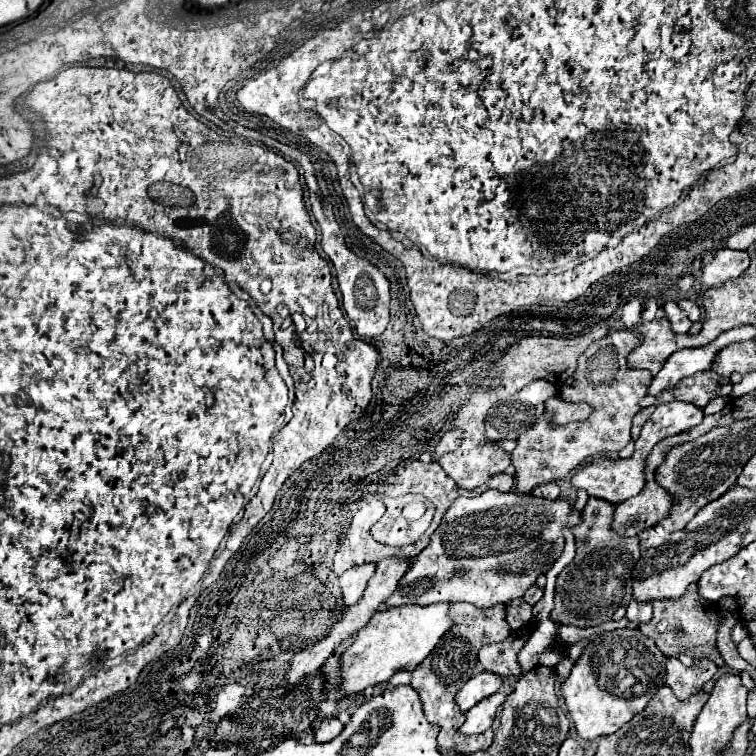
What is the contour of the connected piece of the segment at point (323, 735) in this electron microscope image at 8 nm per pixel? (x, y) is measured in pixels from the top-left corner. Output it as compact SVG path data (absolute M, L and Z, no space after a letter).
M325 717L321 721L321 725L317 727L317 731L315 731L315 739L319 743L325 743L325 741L335 739L341 731L343 731L343 723L337 717Z

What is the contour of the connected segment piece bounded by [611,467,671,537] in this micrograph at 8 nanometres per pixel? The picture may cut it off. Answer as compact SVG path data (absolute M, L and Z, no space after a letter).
M647 467L647 485L637 497L627 499L625 503L617 505L611 527L623 537L637 537L643 529L657 525L671 509L671 495L659 489L657 481L653 481L653 471Z

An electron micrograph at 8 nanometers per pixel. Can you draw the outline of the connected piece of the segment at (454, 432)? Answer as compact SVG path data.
M451 429L445 433L445 437L441 437L441 441L437 443L435 451L433 451L433 459L441 457L443 453L449 453L449 451L455 451L459 447L459 441L461 441L463 433L459 433L459 429Z

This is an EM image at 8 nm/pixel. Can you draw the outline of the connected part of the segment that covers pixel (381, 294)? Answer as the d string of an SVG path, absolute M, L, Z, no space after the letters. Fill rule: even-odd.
M303 169L301 175L303 175L303 179L309 187L311 213L313 213L313 217L315 217L317 225L321 227L321 233L323 233L321 247L323 247L325 255L329 257L329 261L333 263L333 269L335 269L335 275L337 275L337 283L339 283L341 295L343 295L343 309L345 309L347 317L353 321L355 331L357 331L359 337L375 339L385 331L385 327L389 323L389 297L391 297L389 295L389 281L385 279L385 275L375 265L371 265L369 261L357 257L353 251L349 251L345 247L345 239L341 235L339 225L335 223L333 211L319 197L319 187L317 187L317 179L315 179L313 171Z

